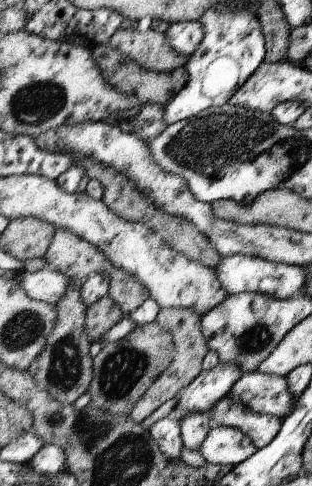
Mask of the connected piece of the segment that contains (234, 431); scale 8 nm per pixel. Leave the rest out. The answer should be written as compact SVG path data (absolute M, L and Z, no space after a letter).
M218 426L210 429L199 451L208 463L234 467L250 458L257 448L238 428Z

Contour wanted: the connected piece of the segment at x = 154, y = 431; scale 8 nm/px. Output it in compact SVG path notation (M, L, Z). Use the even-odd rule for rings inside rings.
M173 417L162 418L150 426L149 434L157 443L160 452L171 463L182 462L181 451L184 448L179 422Z

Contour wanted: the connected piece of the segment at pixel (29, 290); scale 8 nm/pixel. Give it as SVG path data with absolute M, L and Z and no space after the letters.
M47 267L38 270L38 272L25 271L22 280L20 280L20 286L32 300L55 305L68 292L72 281L64 273Z

